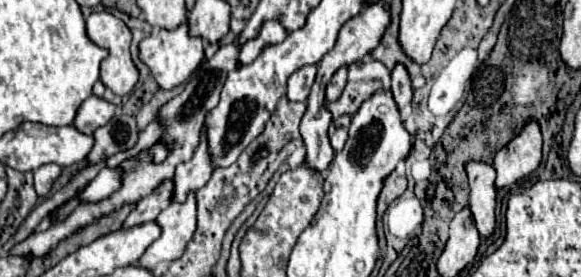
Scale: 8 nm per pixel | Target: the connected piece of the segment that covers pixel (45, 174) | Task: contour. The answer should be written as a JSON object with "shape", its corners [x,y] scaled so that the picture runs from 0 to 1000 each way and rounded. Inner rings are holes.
{"shape":[[[76,592],[59,621],[59,679],[65,708],[79,708],[90,679],[90,657],[103,635],[103,599],[100,592]]]}

